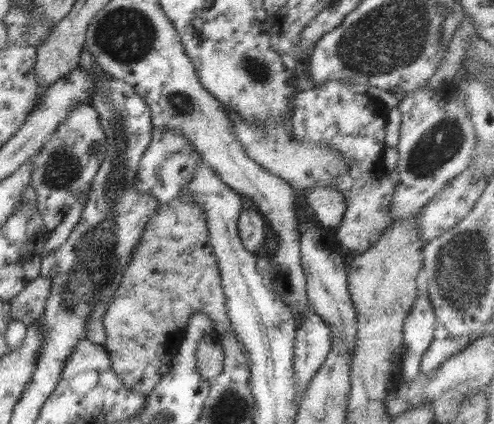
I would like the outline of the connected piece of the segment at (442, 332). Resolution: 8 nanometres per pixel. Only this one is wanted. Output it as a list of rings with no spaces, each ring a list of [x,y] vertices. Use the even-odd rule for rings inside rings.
[[[437,322],[433,335],[434,340],[432,340],[430,348],[422,356],[420,364],[420,372],[424,376],[430,376],[430,372],[436,372],[442,363],[457,354],[464,346],[476,340],[476,338],[470,338],[470,336],[462,336],[462,338],[454,340],[454,338],[448,336],[446,328],[440,322]]]

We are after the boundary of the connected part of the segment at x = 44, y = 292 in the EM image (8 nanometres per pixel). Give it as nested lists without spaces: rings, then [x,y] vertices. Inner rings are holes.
[[[40,276],[32,280],[18,296],[14,296],[14,299],[8,302],[12,319],[20,319],[26,326],[41,320],[46,300],[50,296],[50,286],[49,278]]]

